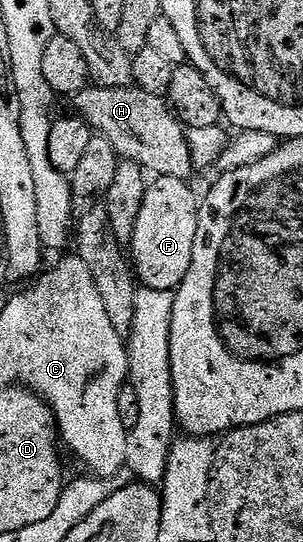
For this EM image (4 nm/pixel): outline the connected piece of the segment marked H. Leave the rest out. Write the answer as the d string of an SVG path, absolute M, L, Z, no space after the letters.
M91 85L73 96L72 103L74 103L73 110L80 113L97 134L108 137L108 141L112 141L112 149L116 149L116 153L122 159L131 159L133 163L139 163L151 176L167 175L173 179L189 180L190 174L195 174L194 158L186 140L187 128L183 127L182 122L178 120L169 102L163 96L144 93L133 85L128 87Z

